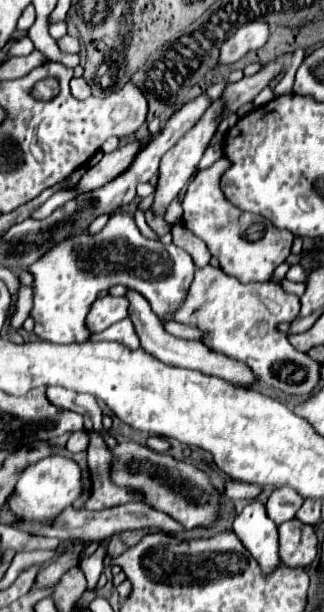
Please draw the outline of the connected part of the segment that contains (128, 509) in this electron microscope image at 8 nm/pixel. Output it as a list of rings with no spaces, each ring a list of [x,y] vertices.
[[[130,502],[130,504],[122,504],[122,506],[114,506],[108,510],[78,510],[74,506],[66,508],[66,512],[62,512],[62,516],[58,516],[58,520],[54,524],[46,524],[46,528],[40,528],[42,536],[56,536],[60,540],[68,540],[68,538],[82,538],[88,542],[94,540],[104,540],[112,534],[124,532],[124,530],[138,530],[138,528],[162,528],[164,532],[182,532],[184,528],[172,520],[168,514],[156,510],[154,506],[146,504],[146,502]]]

